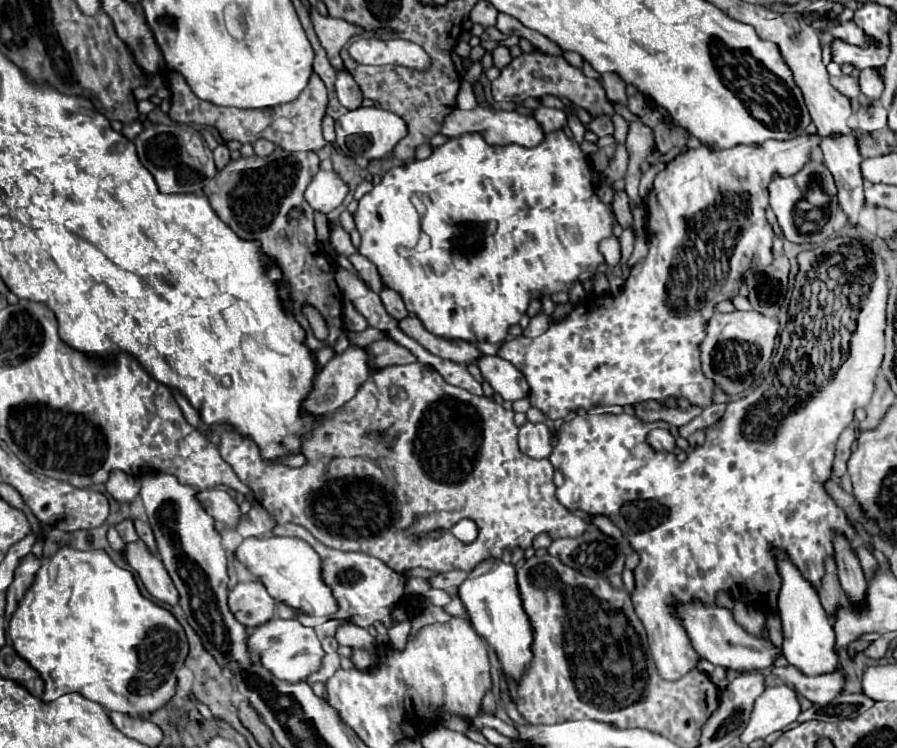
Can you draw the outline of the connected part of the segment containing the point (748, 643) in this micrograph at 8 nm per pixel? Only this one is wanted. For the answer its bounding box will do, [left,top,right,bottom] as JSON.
[678,603,782,675]

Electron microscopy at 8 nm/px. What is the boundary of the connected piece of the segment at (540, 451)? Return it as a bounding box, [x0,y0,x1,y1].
[518,423,552,459]

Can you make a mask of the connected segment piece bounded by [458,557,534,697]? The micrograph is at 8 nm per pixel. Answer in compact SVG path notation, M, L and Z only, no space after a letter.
M488 557L480 561L462 581L458 587L458 599L462 601L466 615L476 629L476 633L484 639L484 643L494 649L500 673L508 681L508 691L514 697L514 687L526 675L532 663L532 641L534 641L534 627L530 617L526 615L520 599L520 589L516 585L516 567L512 563L504 563L502 559Z

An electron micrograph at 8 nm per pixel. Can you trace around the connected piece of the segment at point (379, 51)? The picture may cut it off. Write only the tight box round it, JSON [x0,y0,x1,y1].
[350,39,430,71]

